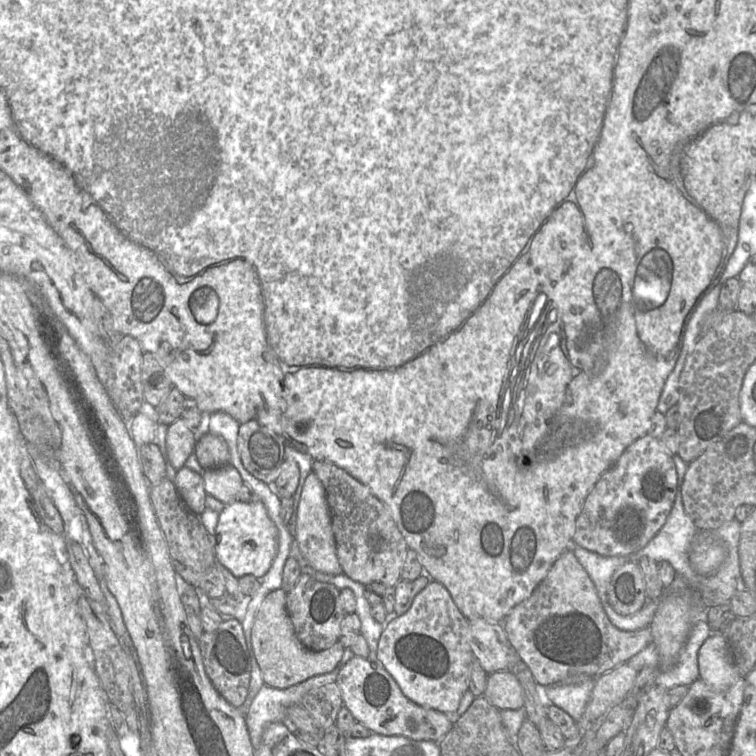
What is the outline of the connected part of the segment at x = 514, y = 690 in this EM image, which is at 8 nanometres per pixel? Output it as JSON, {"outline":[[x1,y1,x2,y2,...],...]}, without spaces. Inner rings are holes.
{"outline":[[510,670,488,674,486,688,482,696,499,710,524,707,522,685]]}

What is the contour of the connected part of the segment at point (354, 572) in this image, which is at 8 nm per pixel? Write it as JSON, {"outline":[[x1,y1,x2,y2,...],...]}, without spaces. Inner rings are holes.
{"outline":[[314,460,312,471,325,490,342,572,362,585,380,582,394,588,402,580,401,571,409,548,389,509,368,486,337,465]]}

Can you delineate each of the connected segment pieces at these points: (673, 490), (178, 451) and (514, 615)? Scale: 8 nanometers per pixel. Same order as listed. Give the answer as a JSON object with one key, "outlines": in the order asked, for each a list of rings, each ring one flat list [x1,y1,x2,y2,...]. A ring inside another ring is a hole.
{"outlines":[[[649,434,631,443,604,472,576,519,573,543,602,556,627,556,642,549,665,524,678,489,672,455]],[[181,418,168,425,166,452,176,470,184,467,186,460,194,452,197,432,199,431,194,431]],[[570,550,559,556,532,594,507,614,502,625,516,654,542,686,561,683,572,675,598,677,653,642,650,627,623,631,612,625,594,583]]]}

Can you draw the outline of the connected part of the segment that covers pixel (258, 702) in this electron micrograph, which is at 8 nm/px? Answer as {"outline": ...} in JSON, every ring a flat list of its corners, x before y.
{"outline":[[345,648,342,659,333,671,313,676,285,689,276,689,265,684,247,709,238,708,245,716,247,729,255,751,259,748,263,732,269,724,283,722,286,719,288,707,300,704,304,695,311,689,335,682,341,668,352,657,354,657,354,654,350,648]]}

